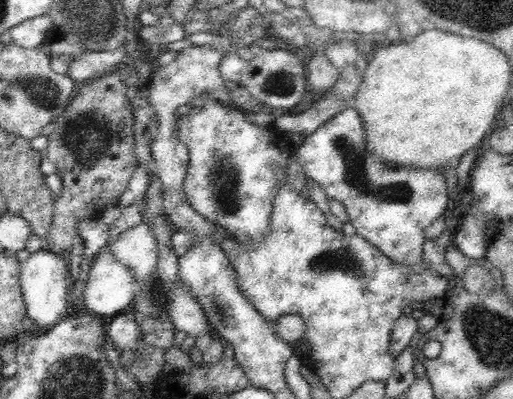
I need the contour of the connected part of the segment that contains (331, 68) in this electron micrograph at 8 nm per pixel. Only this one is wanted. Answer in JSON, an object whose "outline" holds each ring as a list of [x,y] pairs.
{"outline":[[[323,47],[313,54],[310,63],[306,66],[308,86],[316,94],[326,93],[333,89],[334,83],[340,76],[340,70],[330,62]]]}

